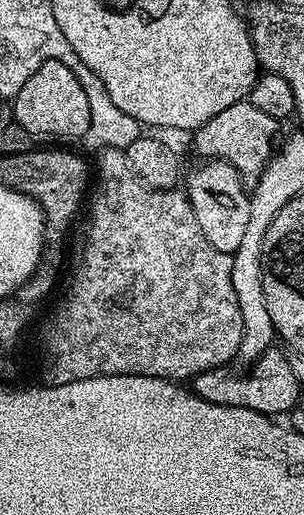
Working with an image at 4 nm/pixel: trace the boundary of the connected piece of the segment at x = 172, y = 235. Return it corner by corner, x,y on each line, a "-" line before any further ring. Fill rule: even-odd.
104,147
99,151
100,158
97,159
96,165
94,161
94,188
86,205
88,226
84,229
84,250
80,253
80,266
77,267
76,274
72,277
72,286
69,287
60,310
53,315
52,322
48,325
48,334
44,337
44,345
48,348
48,366
44,369
44,377
48,381
45,382
49,386
54,386
91,377
146,375
184,383
200,373
227,366
229,364
227,361
235,362
242,343
242,310
238,308
238,298
234,295
234,283
230,283
232,254
218,251
218,247
211,245
210,239
202,235
202,227
198,227
194,207
181,190
179,193
179,188
149,189
143,181
134,176
128,165
125,150

